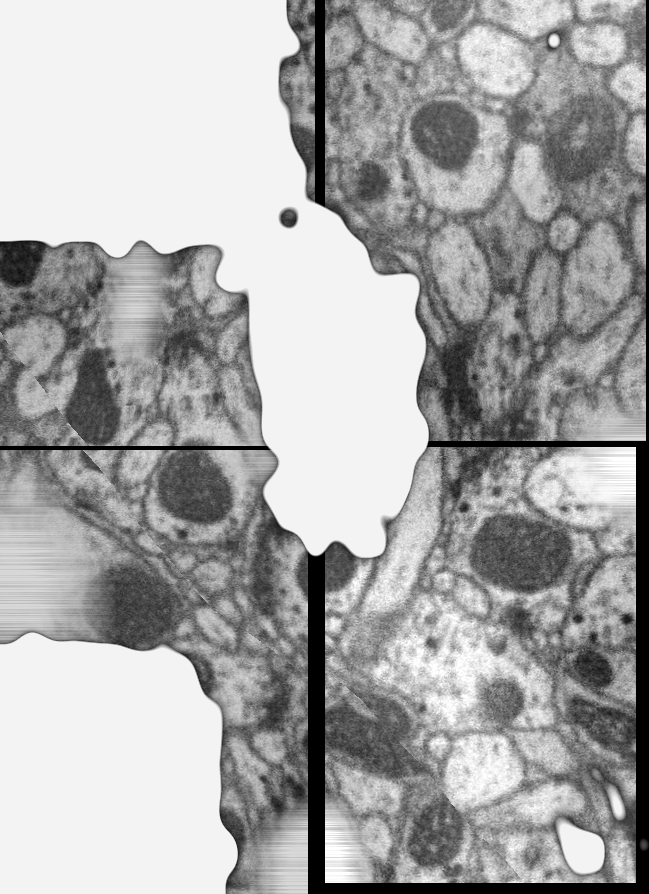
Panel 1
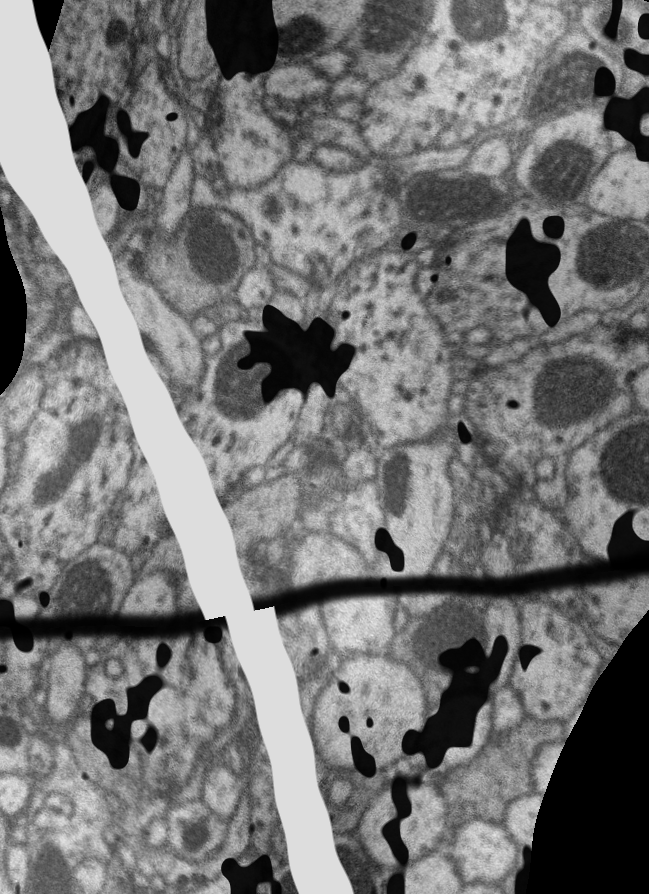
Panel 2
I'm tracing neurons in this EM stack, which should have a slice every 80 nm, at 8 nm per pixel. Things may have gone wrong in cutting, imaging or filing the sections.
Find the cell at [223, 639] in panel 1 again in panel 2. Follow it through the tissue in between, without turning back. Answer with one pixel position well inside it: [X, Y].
[257, 288]

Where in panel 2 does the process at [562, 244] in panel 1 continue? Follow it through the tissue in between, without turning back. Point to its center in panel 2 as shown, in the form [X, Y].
[508, 710]

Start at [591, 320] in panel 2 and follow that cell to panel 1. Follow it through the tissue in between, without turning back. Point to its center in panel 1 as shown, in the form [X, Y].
[475, 600]

